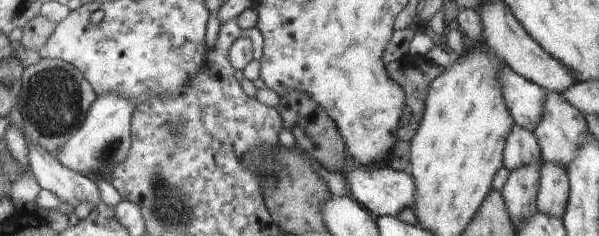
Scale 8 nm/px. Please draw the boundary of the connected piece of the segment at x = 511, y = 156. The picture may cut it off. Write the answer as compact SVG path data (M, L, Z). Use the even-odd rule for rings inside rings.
M514 123L503 150L503 167L514 172L520 166L541 162L540 147L533 132Z

